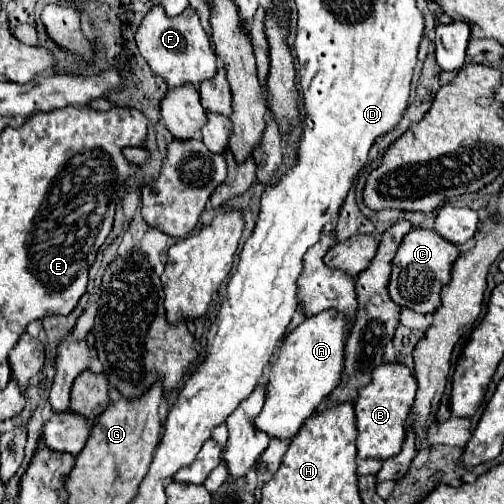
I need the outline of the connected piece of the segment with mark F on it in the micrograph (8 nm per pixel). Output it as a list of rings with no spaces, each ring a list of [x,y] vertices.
[[[153,6],[151,12],[143,18],[141,26],[137,28],[135,42],[149,68],[157,76],[161,76],[169,88],[177,88],[183,84],[193,84],[195,88],[199,88],[203,80],[211,80],[217,74],[217,56],[193,8],[187,8],[183,14],[175,18],[167,18],[161,6]]]

